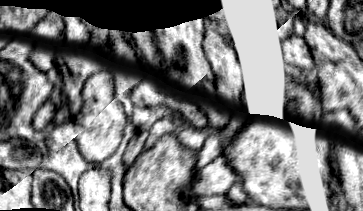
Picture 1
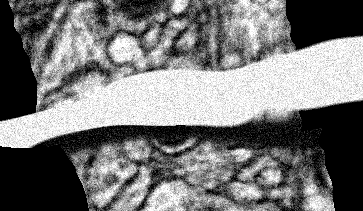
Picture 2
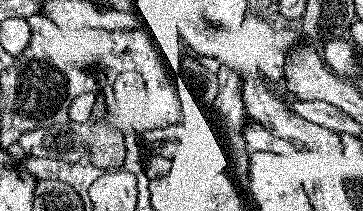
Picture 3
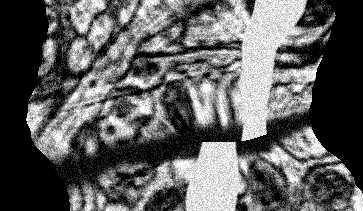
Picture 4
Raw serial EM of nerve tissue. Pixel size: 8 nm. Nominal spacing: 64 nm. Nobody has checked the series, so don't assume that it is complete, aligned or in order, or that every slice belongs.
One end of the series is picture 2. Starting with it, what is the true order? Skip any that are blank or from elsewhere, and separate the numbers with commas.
2, 4, 3, 1

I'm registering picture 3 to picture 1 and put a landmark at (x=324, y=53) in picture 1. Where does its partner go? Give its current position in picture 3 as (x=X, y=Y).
(x=290, y=58)

